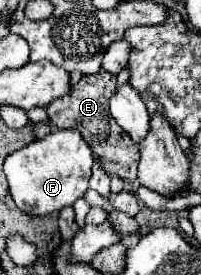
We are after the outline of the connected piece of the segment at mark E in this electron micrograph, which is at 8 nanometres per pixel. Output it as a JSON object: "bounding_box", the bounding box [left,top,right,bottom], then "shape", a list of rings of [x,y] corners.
{"bounding_box":[45,70,139,182],"shape":[[[99,70],[97,74],[83,76],[79,84],[71,88],[69,94],[53,100],[45,110],[55,128],[75,128],[81,132],[85,142],[91,146],[93,154],[103,160],[105,170],[113,176],[121,176],[129,182],[137,178],[137,164],[139,164],[139,148],[129,142],[129,136],[113,122],[113,116],[109,114],[109,98],[115,90],[115,76]]]}

